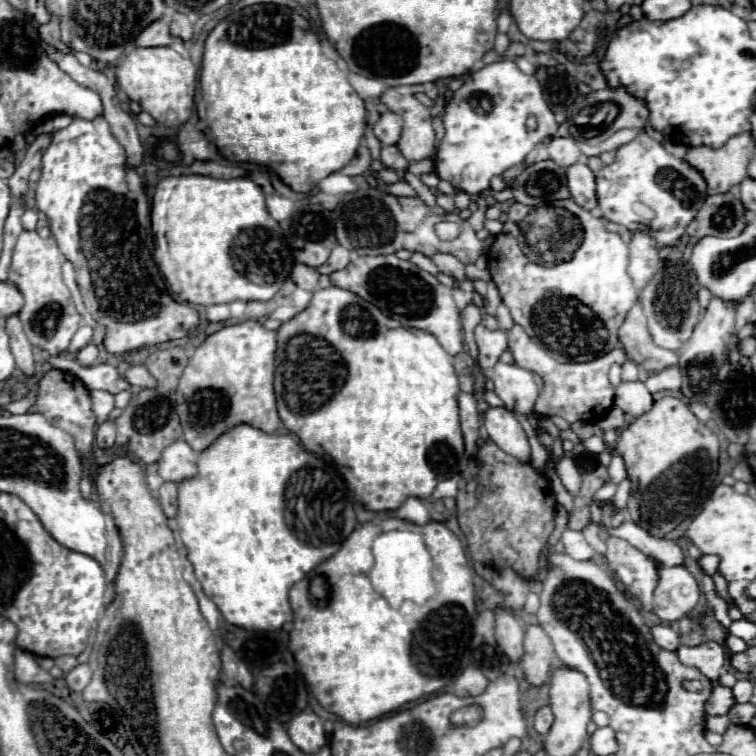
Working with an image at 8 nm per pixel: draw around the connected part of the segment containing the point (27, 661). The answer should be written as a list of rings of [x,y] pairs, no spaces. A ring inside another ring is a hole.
[[[16,651],[14,655],[14,677],[20,683],[48,683],[52,681],[52,675],[44,669],[40,669],[40,665],[36,663],[32,653],[26,651]]]

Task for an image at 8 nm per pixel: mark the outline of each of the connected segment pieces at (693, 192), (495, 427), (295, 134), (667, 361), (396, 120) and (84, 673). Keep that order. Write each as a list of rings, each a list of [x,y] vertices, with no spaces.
[[[642,131],[632,143],[622,145],[614,151],[612,165],[602,167],[596,173],[596,197],[598,197],[598,207],[602,211],[602,217],[618,225],[624,225],[630,231],[632,231],[632,225],[646,225],[650,231],[674,229],[678,225],[688,227],[694,221],[696,213],[700,211],[702,203],[706,201],[706,179],[702,177],[700,171],[696,171],[686,161],[670,155],[662,147],[662,143],[658,143],[646,131]]]
[[[490,407],[484,413],[484,429],[488,437],[508,455],[516,457],[520,463],[530,463],[530,443],[522,429],[522,425],[516,421],[516,417],[508,409],[494,409]]]
[[[250,5],[242,11],[236,11],[222,19],[206,37],[204,43],[204,59],[202,59],[202,71],[200,71],[200,89],[202,97],[206,101],[206,113],[208,113],[208,127],[210,127],[210,141],[218,147],[220,155],[232,163],[256,163],[266,167],[268,171],[278,173],[278,177],[292,187],[294,191],[308,193],[312,191],[324,177],[328,177],[334,171],[340,171],[344,165],[352,161],[356,155],[356,149],[360,145],[360,139],[366,131],[366,107],[362,97],[354,91],[354,87],[348,81],[348,73],[340,71],[332,59],[328,59],[322,53],[318,37],[310,31],[308,21],[298,15],[296,11],[280,5]]]
[[[634,305],[630,309],[626,321],[622,323],[622,327],[618,331],[618,337],[620,337],[620,343],[622,343],[628,359],[638,363],[648,373],[658,373],[658,371],[678,365],[678,353],[666,351],[666,349],[654,345],[640,305]]]
[[[384,111],[372,129],[382,145],[396,145],[396,141],[400,139],[402,125],[404,125],[404,121],[400,115],[396,115],[392,111]]]
[[[82,663],[82,665],[76,665],[68,675],[66,675],[66,683],[72,691],[82,691],[88,683],[90,683],[90,677],[92,677],[92,671],[88,667],[88,663]]]

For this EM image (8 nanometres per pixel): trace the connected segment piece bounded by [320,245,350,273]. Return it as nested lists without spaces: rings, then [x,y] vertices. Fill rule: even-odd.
[[[336,245],[332,249],[332,255],[328,257],[326,265],[320,271],[322,273],[334,273],[338,269],[344,269],[348,263],[350,263],[350,251],[348,249],[342,249],[342,245]]]

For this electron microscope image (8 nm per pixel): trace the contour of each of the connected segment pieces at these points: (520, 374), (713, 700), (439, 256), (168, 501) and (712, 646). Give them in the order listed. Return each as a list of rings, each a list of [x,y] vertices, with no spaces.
[[[498,361],[490,371],[490,379],[494,383],[494,393],[506,403],[506,407],[528,415],[528,419],[532,421],[530,413],[538,397],[538,385],[534,373],[518,365],[506,365]]]
[[[716,683],[714,697],[710,697],[710,715],[726,715],[734,705],[736,705],[736,699],[732,689]]]
[[[434,253],[432,255],[432,261],[436,263],[436,267],[446,273],[446,275],[452,275],[454,279],[464,279],[464,265],[460,259],[456,259],[454,255],[450,253]]]
[[[162,483],[160,505],[168,517],[176,515],[176,483]]]
[[[708,641],[698,647],[680,647],[678,657],[684,665],[700,669],[710,681],[716,681],[720,677],[720,669],[726,661],[726,651],[720,643]]]

